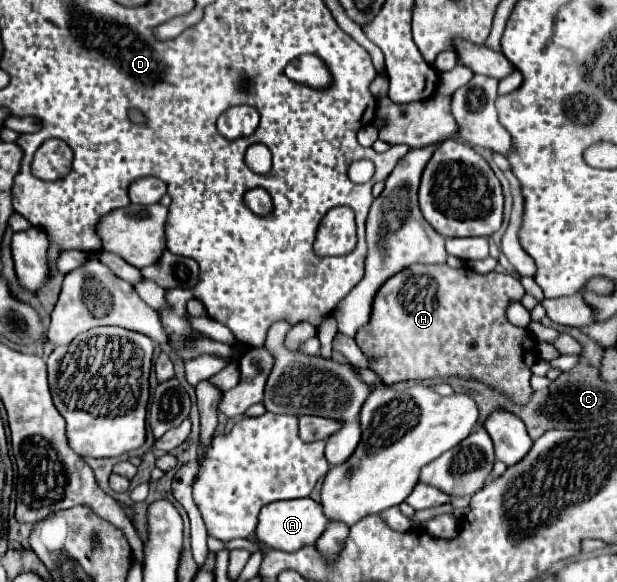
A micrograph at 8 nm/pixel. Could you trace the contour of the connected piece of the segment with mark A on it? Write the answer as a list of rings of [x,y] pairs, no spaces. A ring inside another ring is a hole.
[[[289,499],[289,501],[275,501],[261,509],[259,525],[255,529],[255,539],[271,549],[279,551],[297,551],[305,545],[313,545],[323,529],[327,527],[327,517],[323,517],[323,509],[317,501],[305,499]]]

